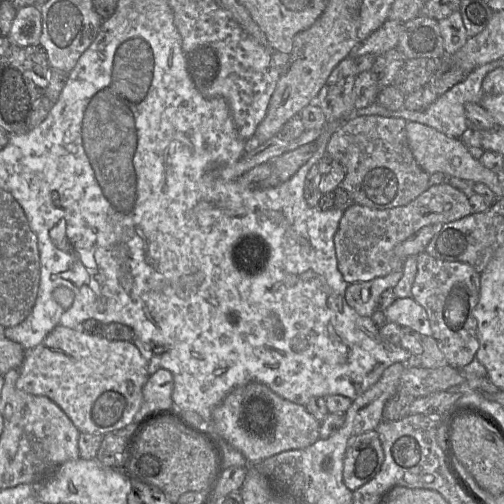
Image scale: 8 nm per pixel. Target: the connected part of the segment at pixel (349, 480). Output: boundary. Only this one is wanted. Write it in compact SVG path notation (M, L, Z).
M368 431L350 441L343 466L343 481L354 492L371 481L380 471L384 452L376 431Z

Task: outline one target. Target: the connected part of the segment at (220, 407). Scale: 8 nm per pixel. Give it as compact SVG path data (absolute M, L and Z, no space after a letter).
M249 382L233 389L212 411L211 431L253 465L288 450L304 449L319 438L321 422L305 406L290 402L268 386Z

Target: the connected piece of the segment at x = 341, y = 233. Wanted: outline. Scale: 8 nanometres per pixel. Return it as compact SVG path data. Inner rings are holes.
M447 183L431 185L407 205L396 208L378 210L354 203L344 211L334 236L338 269L348 284L367 282L402 271L405 260L395 254L398 245L425 226L447 224L472 213L469 198Z

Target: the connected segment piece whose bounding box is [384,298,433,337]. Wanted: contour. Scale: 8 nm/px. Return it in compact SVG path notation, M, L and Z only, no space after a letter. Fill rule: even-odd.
M398 298L384 313L389 322L410 328L422 337L433 337L426 311L413 298Z

